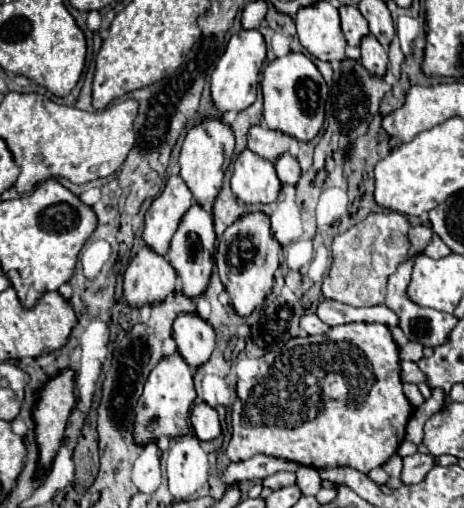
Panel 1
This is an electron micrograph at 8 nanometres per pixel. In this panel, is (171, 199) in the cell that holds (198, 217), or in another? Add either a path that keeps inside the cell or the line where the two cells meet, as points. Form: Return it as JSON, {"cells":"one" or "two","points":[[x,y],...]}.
{"cells":"two","points":[[165,256],[169,252],[171,239],[177,232],[185,213],[194,204]]}

